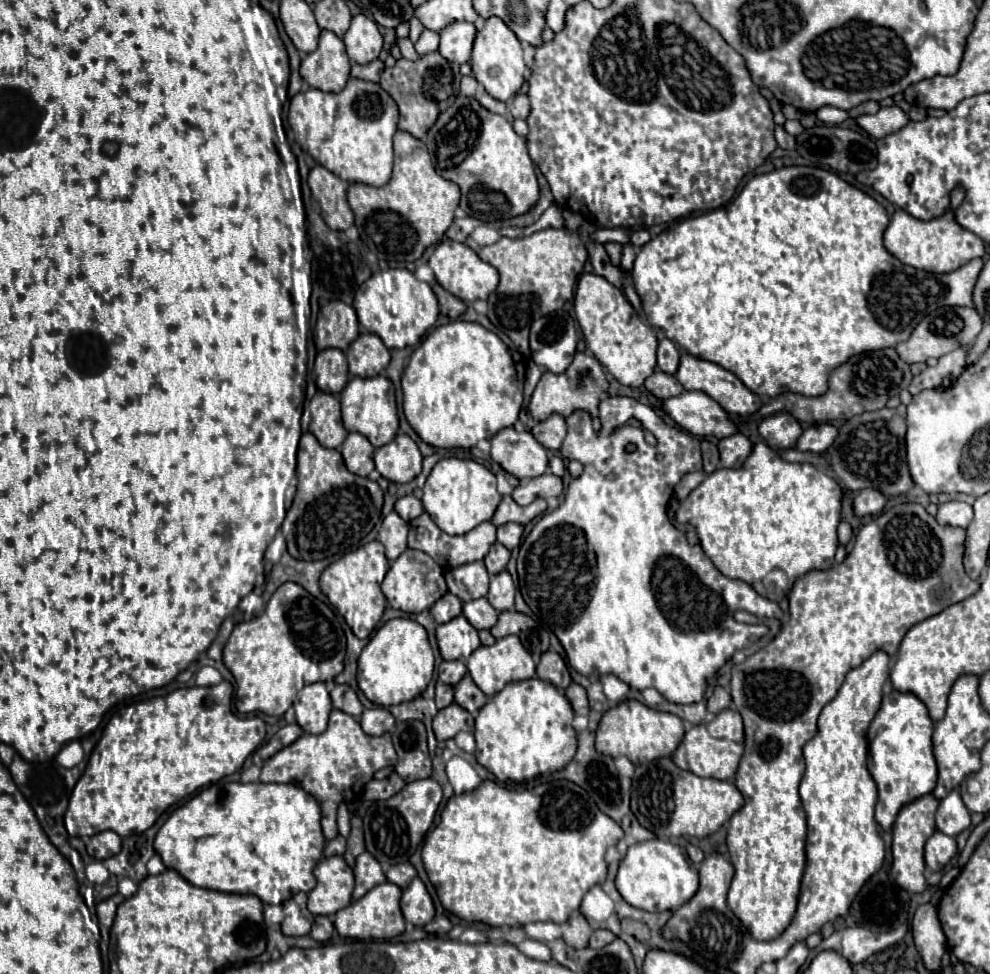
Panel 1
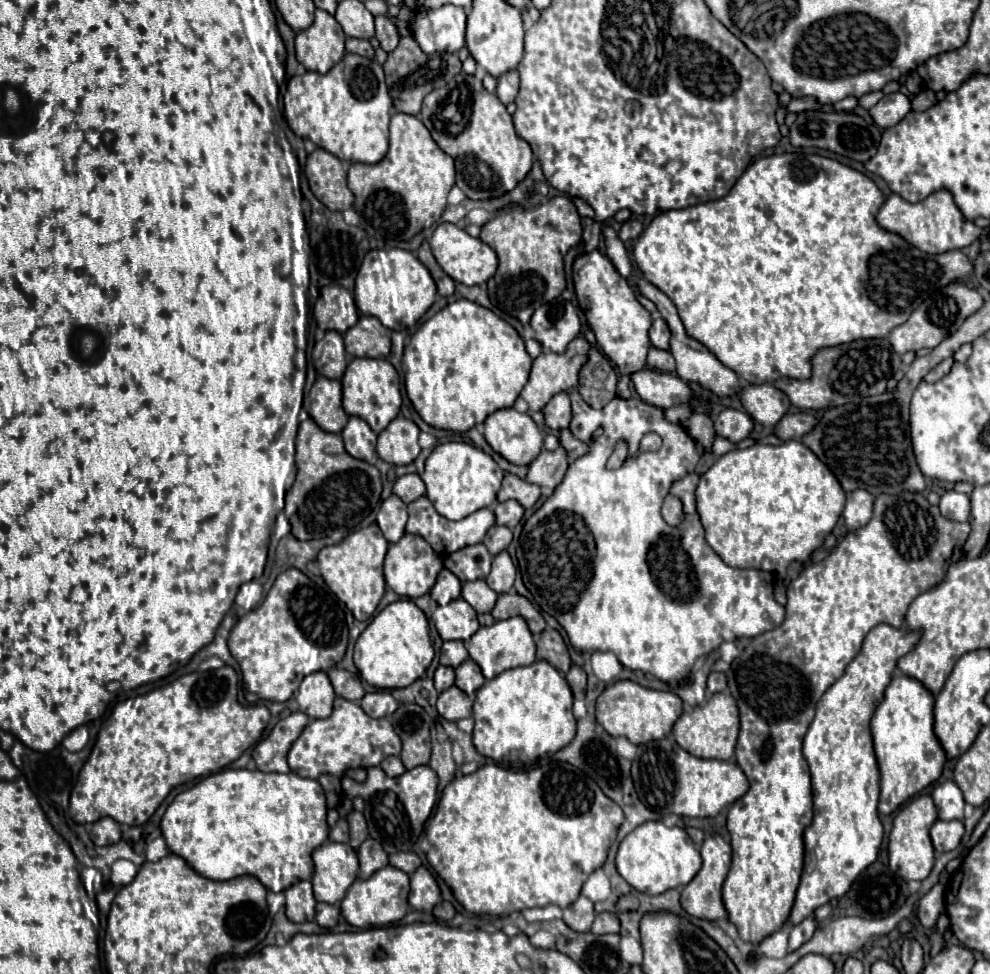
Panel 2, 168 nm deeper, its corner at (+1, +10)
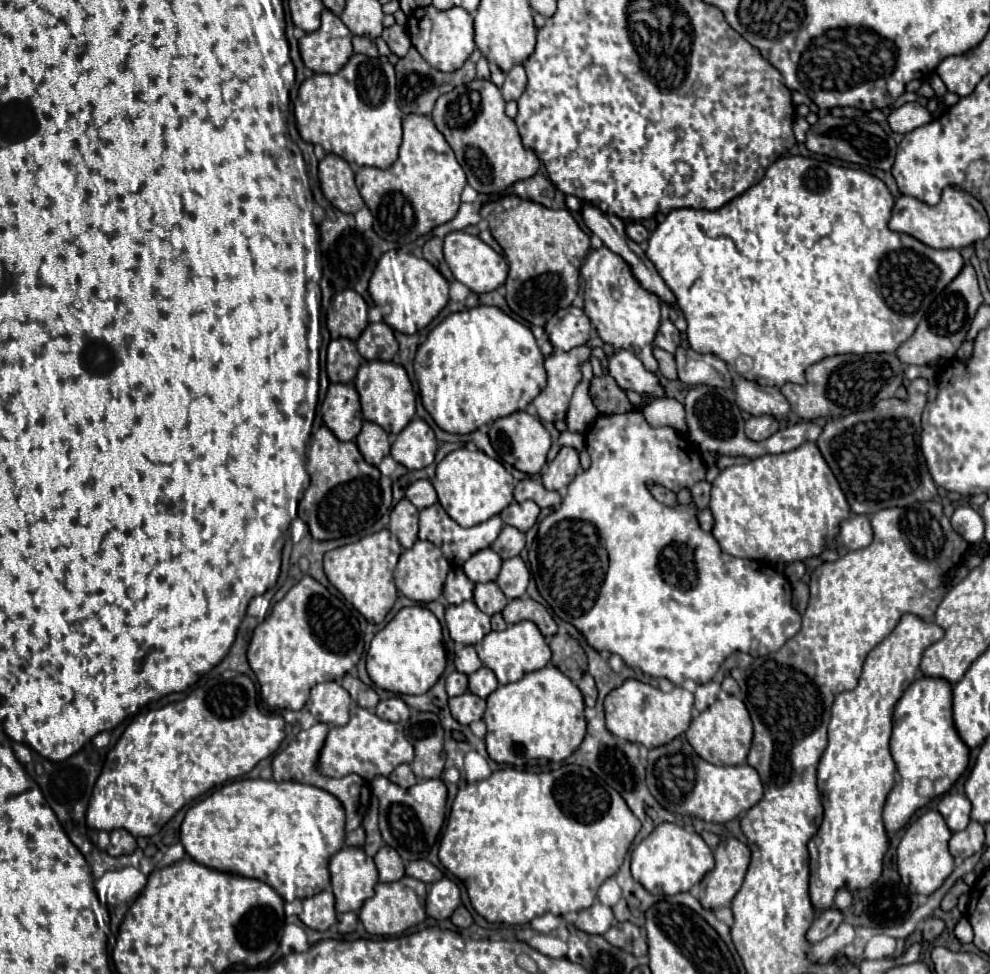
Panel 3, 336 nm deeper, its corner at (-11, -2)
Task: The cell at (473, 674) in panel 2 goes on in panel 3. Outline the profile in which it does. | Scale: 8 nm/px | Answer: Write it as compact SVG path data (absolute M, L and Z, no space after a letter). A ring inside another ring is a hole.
M482 666L474 674L470 674L468 682L470 682L470 692L480 698L488 698L498 688L498 680L496 680L494 672L486 666Z

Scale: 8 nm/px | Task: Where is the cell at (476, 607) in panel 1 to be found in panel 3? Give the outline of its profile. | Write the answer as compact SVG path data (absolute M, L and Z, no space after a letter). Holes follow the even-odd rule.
M488 582L488 584L476 584L474 588L474 604L488 616L494 616L498 612L502 612L508 604L508 598L500 592L496 582Z

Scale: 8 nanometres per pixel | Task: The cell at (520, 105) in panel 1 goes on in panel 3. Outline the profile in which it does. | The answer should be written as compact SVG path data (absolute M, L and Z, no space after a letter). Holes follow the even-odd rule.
M514 66L508 74L506 74L506 82L502 86L502 94L504 94L504 100L510 102L510 100L518 100L522 96L522 92L526 90L526 72L524 72L524 66Z

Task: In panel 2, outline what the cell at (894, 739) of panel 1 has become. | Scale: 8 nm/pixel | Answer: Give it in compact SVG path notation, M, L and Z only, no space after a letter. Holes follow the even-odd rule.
M896 676L876 708L870 730L880 766L880 814L892 814L902 802L922 792L942 774L946 752L934 734L934 694L916 678Z

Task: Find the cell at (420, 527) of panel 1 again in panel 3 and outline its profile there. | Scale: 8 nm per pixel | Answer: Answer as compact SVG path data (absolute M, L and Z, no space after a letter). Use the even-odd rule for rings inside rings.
M432 504L432 506L428 506L428 508L424 508L424 510L420 512L420 534L418 534L418 538L420 538L420 540L430 540L432 544L436 544L436 546L442 550L442 554L446 556L446 560L450 562L450 566L460 568L472 554L490 548L492 542L498 538L502 526L504 526L504 524L502 524L500 516L492 516L490 520L486 520L486 522L482 522L482 524L478 524L478 526L462 528L462 526L458 526L458 524L442 510L440 504Z

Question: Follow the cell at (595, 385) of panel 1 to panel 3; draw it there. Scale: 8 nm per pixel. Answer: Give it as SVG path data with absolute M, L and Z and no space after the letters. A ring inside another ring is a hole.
M578 346L568 352L554 352L546 358L548 386L532 402L540 420L564 420L574 388L582 380L580 366L590 358L590 354L592 350L588 346Z

